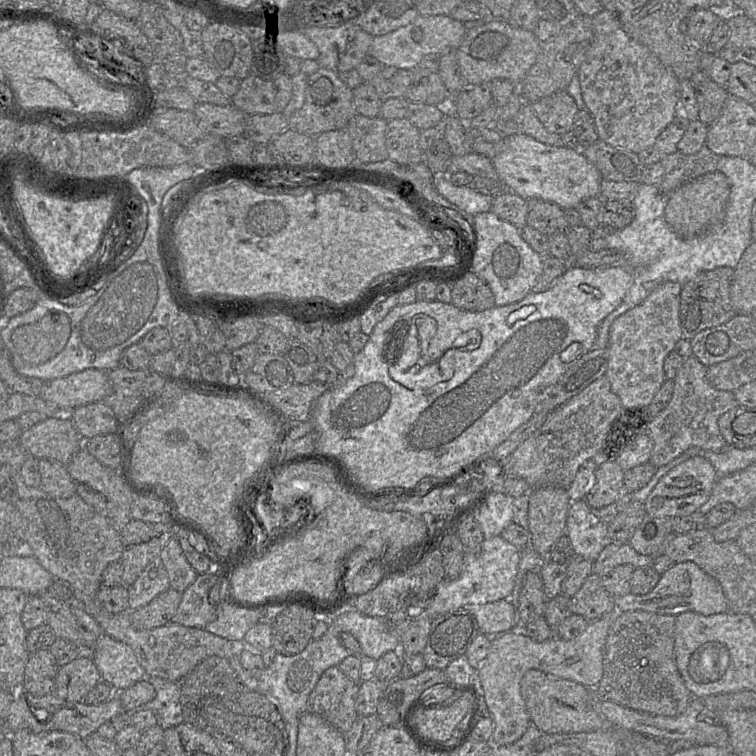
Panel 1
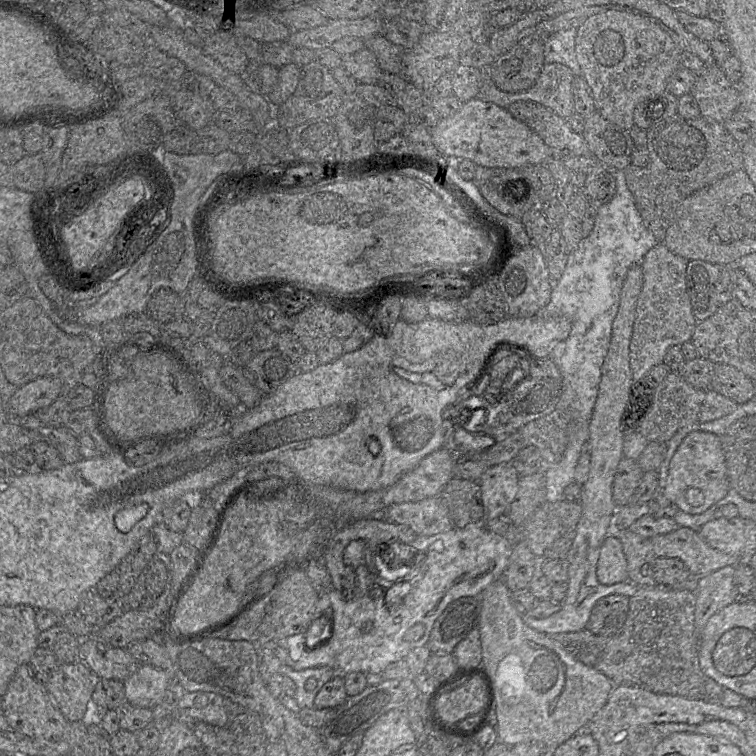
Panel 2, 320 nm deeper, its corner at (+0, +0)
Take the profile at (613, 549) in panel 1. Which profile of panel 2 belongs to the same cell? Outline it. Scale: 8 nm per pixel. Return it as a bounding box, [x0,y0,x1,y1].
[651,527,744,577]

